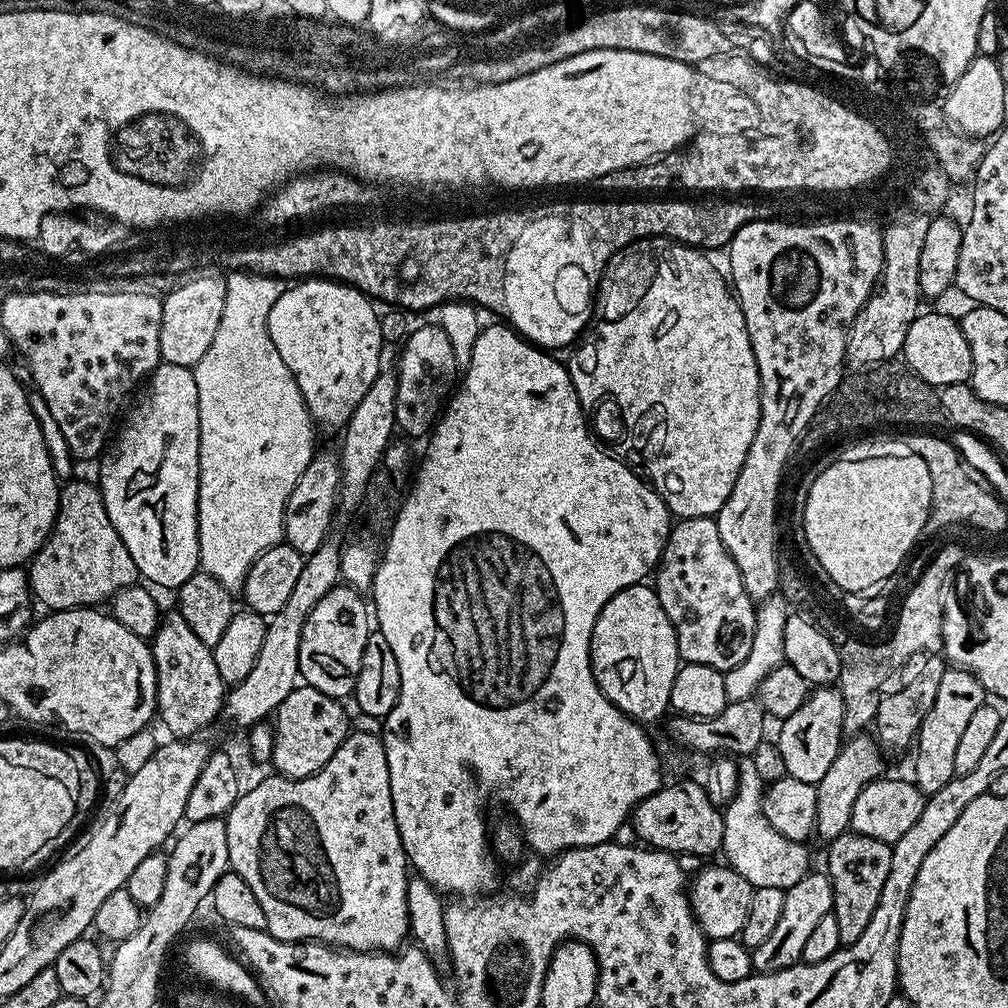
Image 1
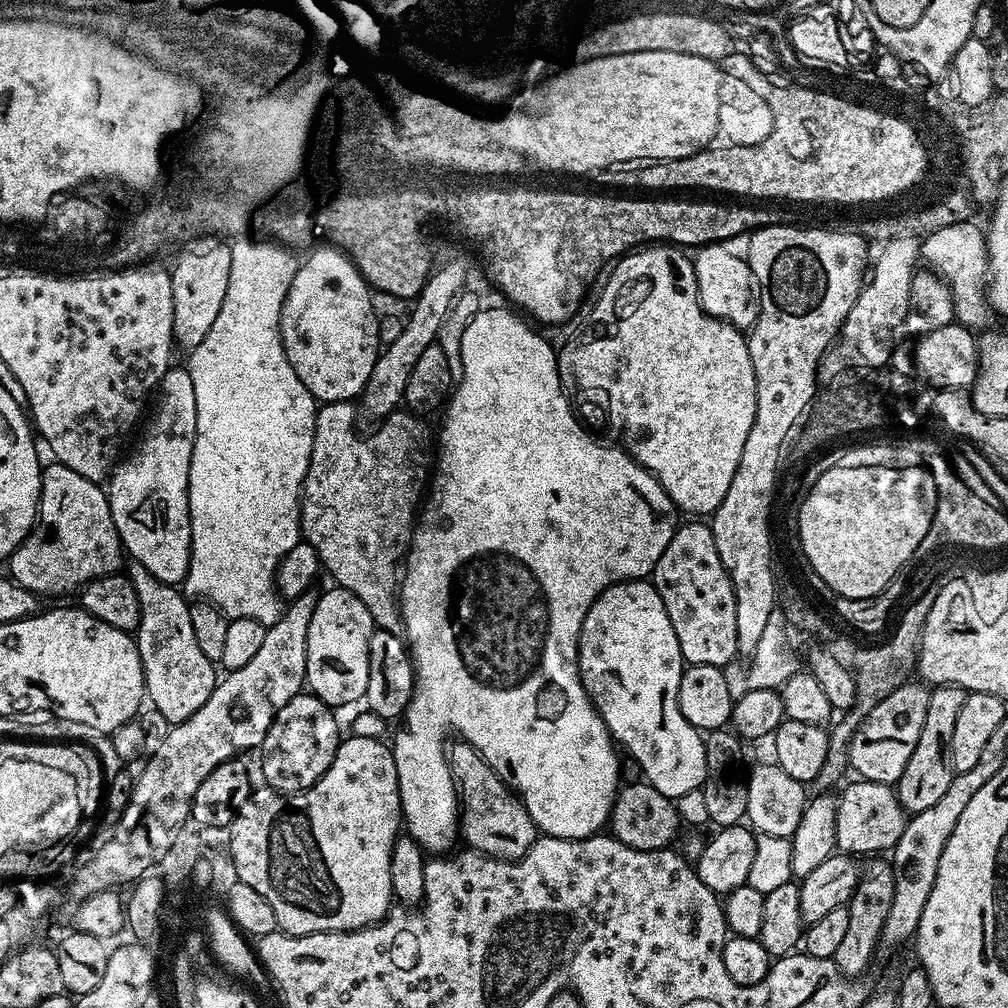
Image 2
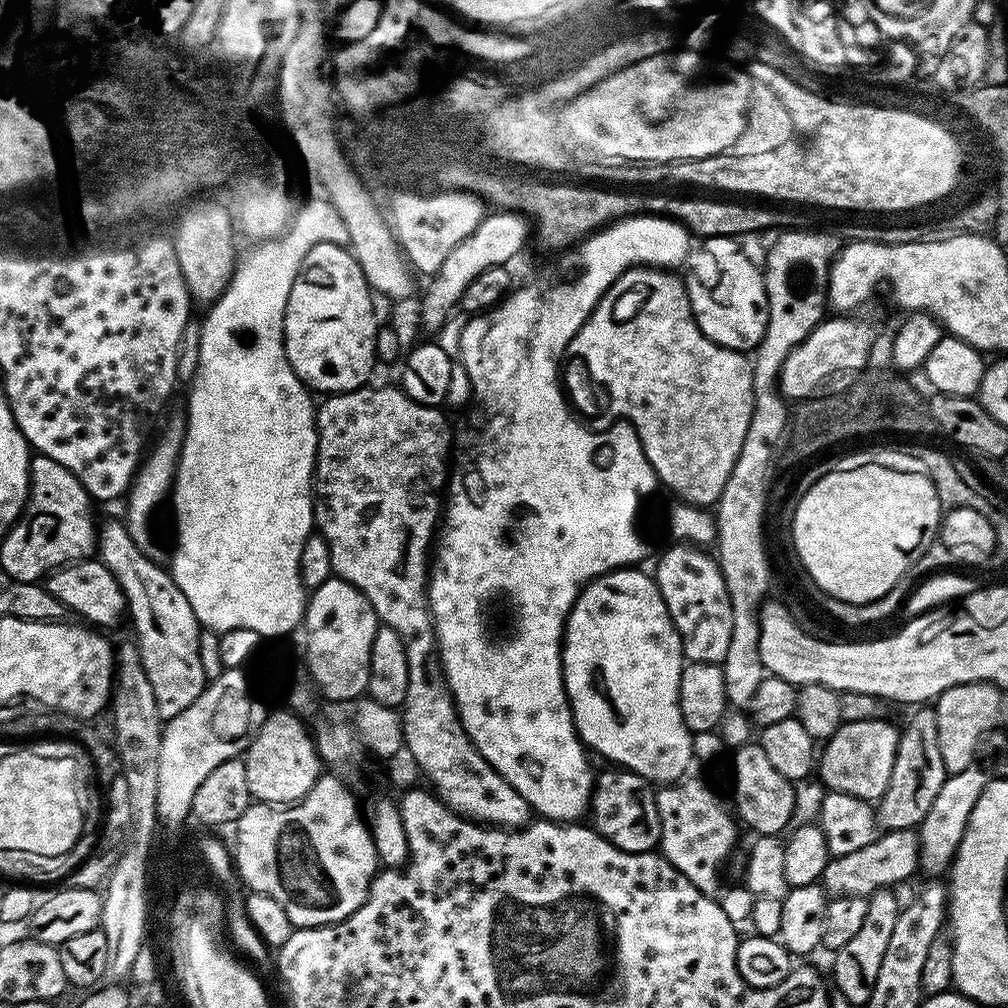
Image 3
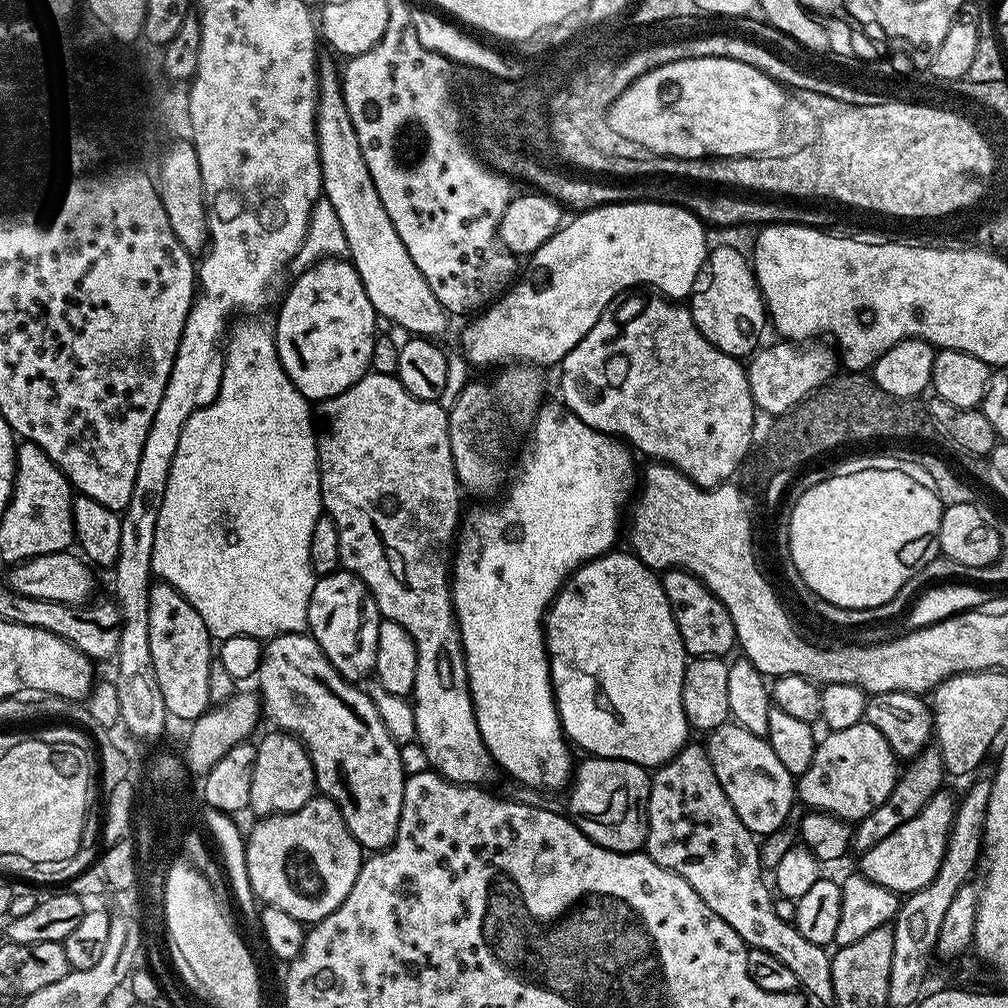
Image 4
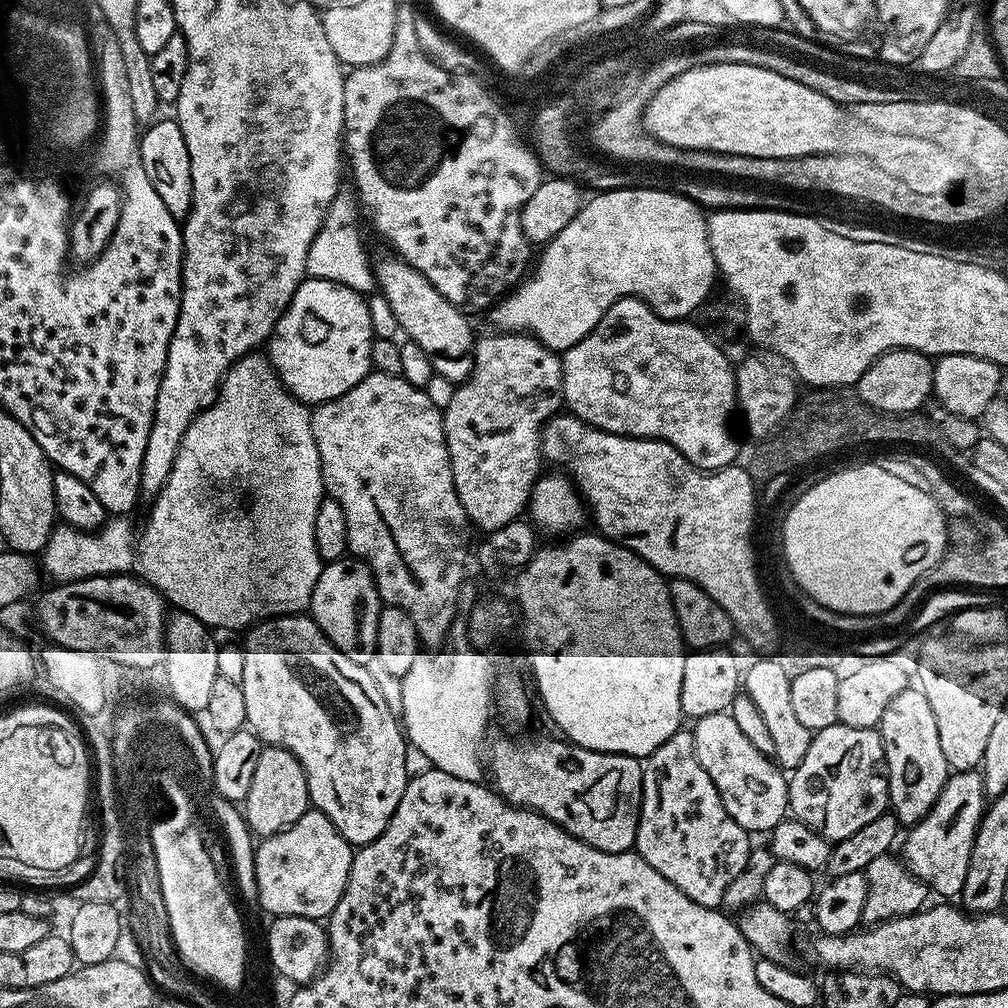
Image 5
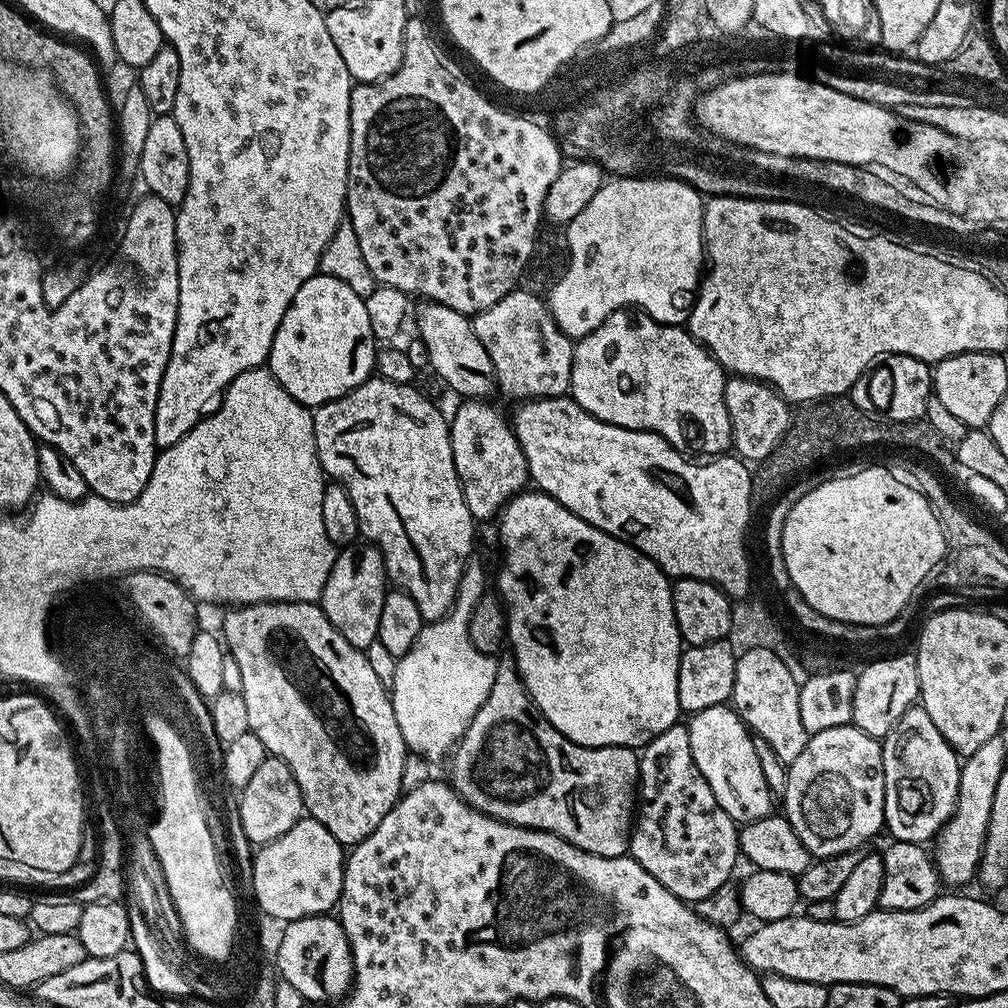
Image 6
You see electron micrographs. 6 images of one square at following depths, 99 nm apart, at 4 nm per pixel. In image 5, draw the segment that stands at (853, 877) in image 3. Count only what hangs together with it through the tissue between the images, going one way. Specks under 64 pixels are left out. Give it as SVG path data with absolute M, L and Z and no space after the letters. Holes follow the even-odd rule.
M979 771L952 772L942 794L938 794L934 806L917 824L907 829L908 837L904 840L902 863L935 895L936 892L940 895L937 897L959 897L962 882L966 882L970 850L974 846L974 838L985 807L984 783Z

